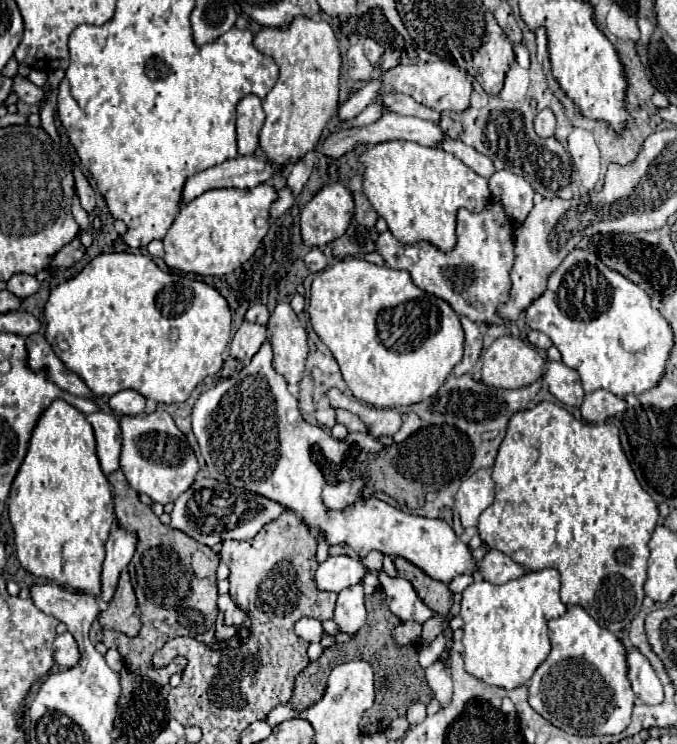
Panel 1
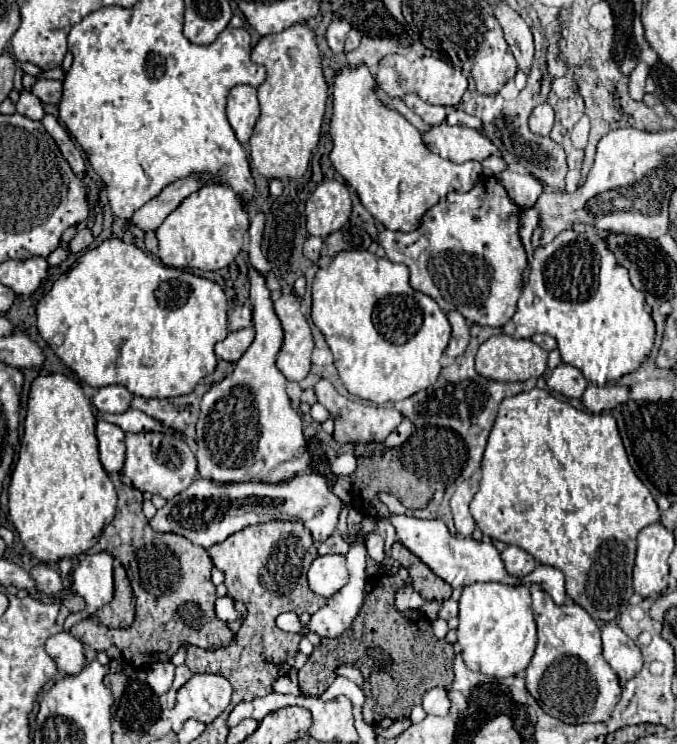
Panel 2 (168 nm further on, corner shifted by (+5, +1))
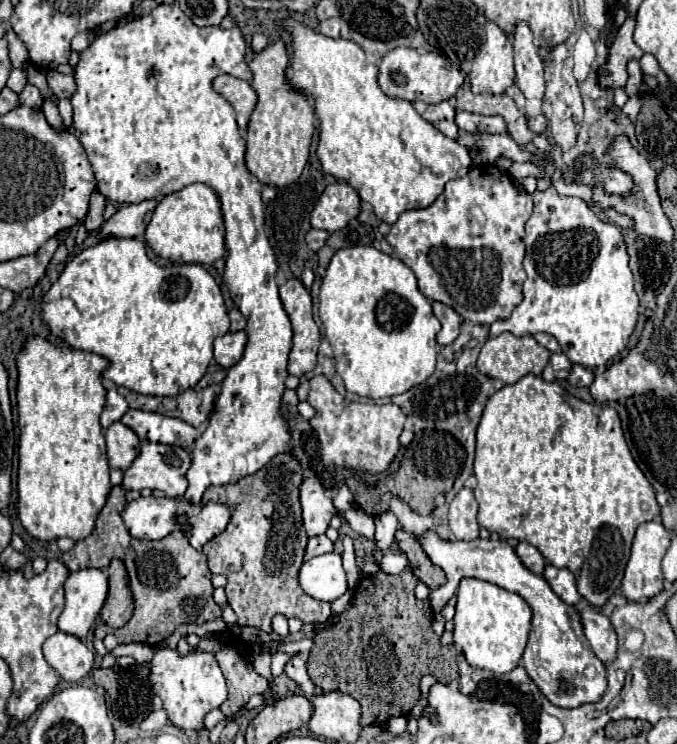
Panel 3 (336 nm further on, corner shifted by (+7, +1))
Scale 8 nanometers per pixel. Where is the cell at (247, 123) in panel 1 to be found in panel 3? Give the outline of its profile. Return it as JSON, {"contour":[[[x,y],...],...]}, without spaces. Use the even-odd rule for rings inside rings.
{"contour":[[[230,74],[216,76],[212,80],[212,88],[232,104],[232,108],[236,110],[236,122],[238,122],[240,130],[244,132],[248,126],[250,114],[256,108],[254,88],[246,80],[240,80],[240,78],[230,76]]]}

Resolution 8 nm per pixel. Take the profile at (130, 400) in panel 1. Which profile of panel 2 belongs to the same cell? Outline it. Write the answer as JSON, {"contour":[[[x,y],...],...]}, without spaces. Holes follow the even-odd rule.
{"contour":[[[106,386],[98,390],[92,402],[96,410],[102,410],[102,412],[126,412],[130,408],[132,398],[134,396],[124,386]]]}

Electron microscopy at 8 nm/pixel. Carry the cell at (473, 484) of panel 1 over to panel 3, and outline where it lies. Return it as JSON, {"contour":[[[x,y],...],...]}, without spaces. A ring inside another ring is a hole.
{"contour":[[[462,488],[452,500],[450,512],[448,512],[450,530],[458,540],[478,538],[480,526],[476,522],[476,514],[478,514],[478,502],[474,498],[474,492],[470,488]]]}

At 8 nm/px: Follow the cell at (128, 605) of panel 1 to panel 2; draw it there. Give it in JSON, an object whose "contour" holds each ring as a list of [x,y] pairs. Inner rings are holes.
{"contour":[[[116,560],[114,562],[114,598],[108,606],[96,612],[100,624],[108,628],[130,628],[134,622],[134,594],[126,578],[126,570]]]}

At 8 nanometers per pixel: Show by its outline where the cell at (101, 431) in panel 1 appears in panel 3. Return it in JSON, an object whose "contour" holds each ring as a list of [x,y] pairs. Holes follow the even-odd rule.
{"contour":[[[114,422],[106,432],[106,450],[108,450],[108,462],[110,468],[126,470],[140,450],[140,438],[132,428],[128,428],[122,422]]]}

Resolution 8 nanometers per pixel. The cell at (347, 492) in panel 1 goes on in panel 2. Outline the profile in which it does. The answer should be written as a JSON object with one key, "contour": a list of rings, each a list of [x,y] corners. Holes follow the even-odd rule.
{"contour":[[[304,474],[278,486],[262,482],[220,484],[214,480],[198,478],[190,484],[188,490],[168,500],[150,520],[150,526],[156,532],[174,532],[198,546],[210,548],[218,542],[224,542],[230,534],[244,530],[252,524],[272,520],[294,520],[302,522],[310,530],[314,542],[322,542],[336,530],[338,514],[340,498],[332,492],[327,479],[320,474]]]}

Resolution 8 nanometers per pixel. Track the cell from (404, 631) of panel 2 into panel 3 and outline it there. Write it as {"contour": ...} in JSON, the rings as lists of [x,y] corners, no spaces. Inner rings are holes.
{"contour":[[[404,568],[400,574],[378,572],[374,580],[364,578],[354,592],[352,606],[340,614],[340,620],[332,628],[318,632],[314,638],[314,648],[310,650],[308,658],[310,680],[326,692],[340,690],[352,694],[362,704],[362,726],[386,726],[390,718],[404,716],[406,712],[410,712],[410,708],[420,696],[418,682],[424,674],[436,676],[442,684],[452,684],[458,676],[456,656],[452,656],[452,648],[442,646],[430,626],[434,618],[430,602],[420,602],[414,596],[416,584],[418,578],[410,568]]]}

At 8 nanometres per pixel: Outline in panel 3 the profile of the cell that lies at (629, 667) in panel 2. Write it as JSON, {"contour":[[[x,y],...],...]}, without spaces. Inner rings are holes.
{"contour":[[[584,606],[580,610],[580,620],[582,620],[582,628],[590,642],[592,652],[602,662],[606,662],[606,664],[612,662],[612,658],[616,658],[618,638],[614,634],[614,628],[612,628],[608,616],[592,606]]]}

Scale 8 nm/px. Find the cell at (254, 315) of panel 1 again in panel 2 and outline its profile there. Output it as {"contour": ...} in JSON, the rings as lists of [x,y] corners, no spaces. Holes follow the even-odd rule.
{"contour":[[[250,306],[236,308],[230,316],[230,328],[240,330],[240,328],[248,328],[248,326],[252,326],[252,308]]]}

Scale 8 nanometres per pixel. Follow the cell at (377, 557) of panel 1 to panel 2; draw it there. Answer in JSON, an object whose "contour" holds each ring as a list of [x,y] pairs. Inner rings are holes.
{"contour":[[[368,534],[368,540],[366,540],[366,548],[368,548],[368,556],[380,564],[384,560],[384,540],[380,534]]]}

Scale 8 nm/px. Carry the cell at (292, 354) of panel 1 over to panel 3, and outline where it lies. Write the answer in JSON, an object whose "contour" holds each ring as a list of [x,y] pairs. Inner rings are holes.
{"contour":[[[290,278],[280,286],[280,298],[294,328],[294,346],[288,360],[288,374],[300,378],[314,370],[320,346],[320,328],[312,316],[312,296],[300,278]]]}

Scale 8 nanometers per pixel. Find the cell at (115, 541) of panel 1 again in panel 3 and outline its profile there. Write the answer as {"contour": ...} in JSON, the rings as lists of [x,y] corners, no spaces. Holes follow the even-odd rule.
{"contour":[[[98,568],[78,570],[70,574],[64,590],[66,606],[58,618],[58,630],[84,638],[104,606],[108,594],[108,576]]]}

